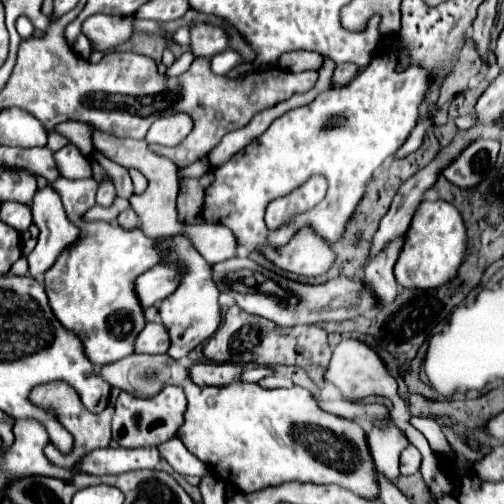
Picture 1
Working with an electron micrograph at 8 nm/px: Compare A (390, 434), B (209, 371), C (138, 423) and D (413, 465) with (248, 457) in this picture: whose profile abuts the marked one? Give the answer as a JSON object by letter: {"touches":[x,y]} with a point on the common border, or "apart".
{"A":{"touches":[371,451]},"B":{"touches":[215,385]},"C":{"touches":[182,424]},"D":"apart"}

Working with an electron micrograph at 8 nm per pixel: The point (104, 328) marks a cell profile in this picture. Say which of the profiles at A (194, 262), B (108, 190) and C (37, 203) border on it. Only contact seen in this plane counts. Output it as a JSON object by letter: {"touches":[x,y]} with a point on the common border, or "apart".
{"A":{"touches":[166,248]},"B":{"touches":[96,192]},"C":{"touches":[69,220]}}

